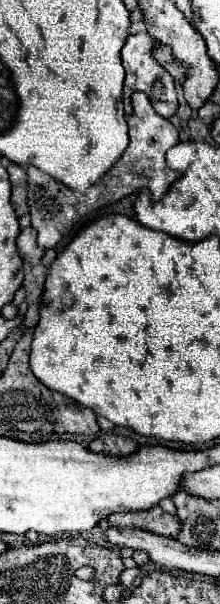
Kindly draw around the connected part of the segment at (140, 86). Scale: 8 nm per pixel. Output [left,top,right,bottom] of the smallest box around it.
[121,32,177,118]

